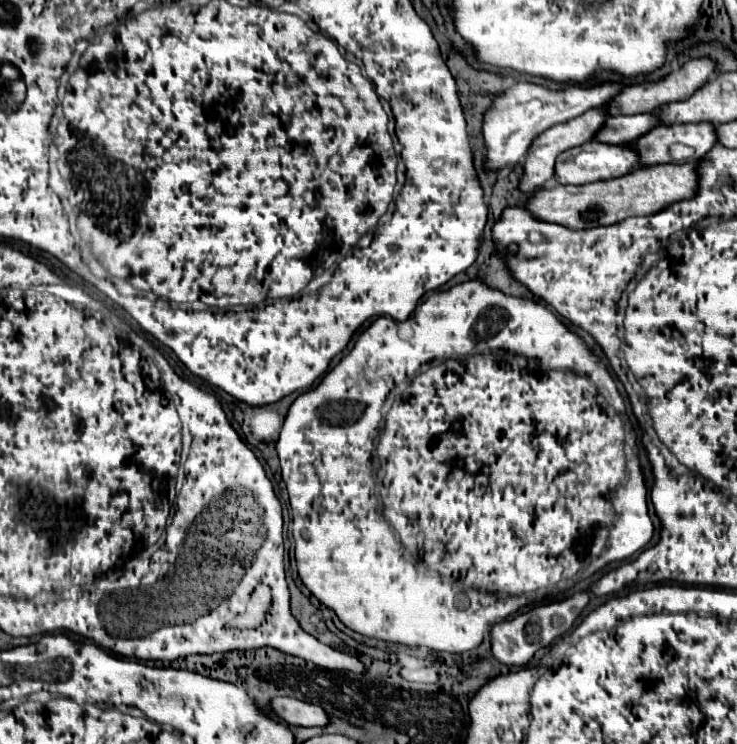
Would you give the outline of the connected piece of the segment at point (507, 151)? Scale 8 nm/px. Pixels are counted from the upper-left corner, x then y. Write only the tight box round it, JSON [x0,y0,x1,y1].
[481,83,621,173]

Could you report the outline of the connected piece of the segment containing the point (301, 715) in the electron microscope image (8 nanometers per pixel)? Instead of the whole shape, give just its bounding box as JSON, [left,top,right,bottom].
[269,697,329,727]

